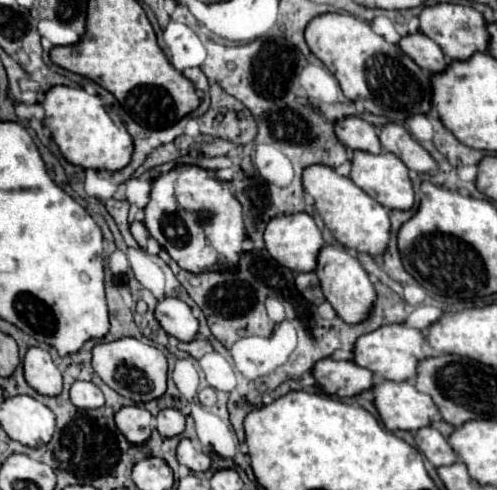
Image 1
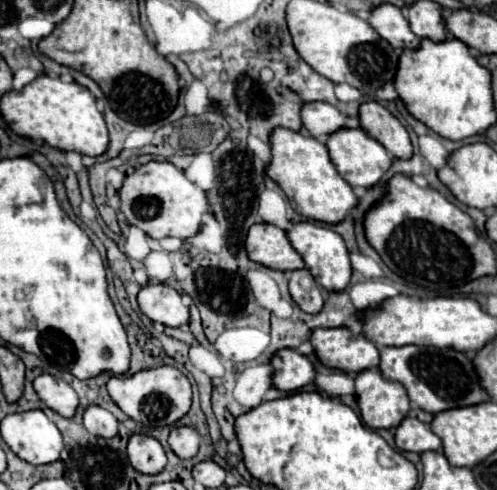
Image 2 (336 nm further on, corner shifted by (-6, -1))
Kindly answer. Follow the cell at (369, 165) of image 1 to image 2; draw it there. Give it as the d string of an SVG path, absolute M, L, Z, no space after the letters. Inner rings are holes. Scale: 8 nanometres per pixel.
M340 129L328 137L326 143L332 163L336 165L338 173L352 185L352 187L374 187L380 183L388 167L394 163L394 157L388 155L384 145L380 145L376 139L368 137L362 129Z

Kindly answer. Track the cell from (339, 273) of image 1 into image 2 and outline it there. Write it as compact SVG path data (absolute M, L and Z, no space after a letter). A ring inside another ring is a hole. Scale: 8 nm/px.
M294 223L294 227L288 231L288 239L292 247L302 255L306 267L310 269L312 277L318 285L322 285L326 291L344 291L352 277L352 263L350 263L350 251L346 249L344 239L328 229L326 225L314 225L314 223Z

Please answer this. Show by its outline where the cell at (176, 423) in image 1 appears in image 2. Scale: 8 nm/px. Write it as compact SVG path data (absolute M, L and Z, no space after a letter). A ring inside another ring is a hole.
M174 427L168 437L168 445L180 459L190 459L198 453L200 435L194 427Z

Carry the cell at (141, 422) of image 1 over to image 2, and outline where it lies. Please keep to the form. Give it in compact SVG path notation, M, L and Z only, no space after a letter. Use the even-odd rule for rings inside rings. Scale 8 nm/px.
M136 433L128 441L128 459L132 467L140 473L160 473L166 465L166 453L158 439L150 435Z

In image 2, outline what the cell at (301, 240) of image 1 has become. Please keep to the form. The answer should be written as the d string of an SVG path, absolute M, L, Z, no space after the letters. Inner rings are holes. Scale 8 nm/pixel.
M256 223L250 227L246 251L252 261L276 271L294 271L306 267L304 259L290 245L286 231L272 223Z

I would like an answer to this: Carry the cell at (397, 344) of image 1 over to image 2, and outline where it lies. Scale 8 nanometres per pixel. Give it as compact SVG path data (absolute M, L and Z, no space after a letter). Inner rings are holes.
M346 327L312 331L312 345L326 367L346 373L360 373L380 365L378 345L364 335L354 335Z

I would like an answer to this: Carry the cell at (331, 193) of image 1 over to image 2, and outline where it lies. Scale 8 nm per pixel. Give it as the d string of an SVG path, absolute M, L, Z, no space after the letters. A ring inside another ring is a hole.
M278 127L270 135L270 145L272 145L272 161L266 173L270 175L272 181L280 185L286 197L292 199L292 207L296 213L312 221L336 225L344 221L348 211L360 203L360 199L354 195L354 189L336 171L328 155L328 147L318 143L314 137L304 137L304 133Z

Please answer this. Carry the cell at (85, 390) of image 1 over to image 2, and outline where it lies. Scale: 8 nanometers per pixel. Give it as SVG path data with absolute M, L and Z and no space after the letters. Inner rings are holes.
M88 405L84 411L84 427L98 437L114 437L114 433L118 433L118 421L116 417L106 411L100 405Z

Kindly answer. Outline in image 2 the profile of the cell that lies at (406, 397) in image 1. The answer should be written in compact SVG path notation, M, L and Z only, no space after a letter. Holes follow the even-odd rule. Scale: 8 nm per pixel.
M376 367L358 373L356 399L364 423L372 429L398 427L410 411L404 385L384 379Z

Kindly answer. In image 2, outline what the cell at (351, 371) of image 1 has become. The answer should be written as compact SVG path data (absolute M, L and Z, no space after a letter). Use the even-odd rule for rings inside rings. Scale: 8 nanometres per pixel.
M280 349L272 357L272 367L274 367L274 387L286 393L312 385L316 379L316 369L312 361L294 349Z

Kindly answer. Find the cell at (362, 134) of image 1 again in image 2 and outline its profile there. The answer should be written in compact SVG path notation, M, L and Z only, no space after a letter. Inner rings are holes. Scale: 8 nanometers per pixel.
M314 101L314 103L306 103L302 107L302 125L304 125L304 129L312 137L315 137L324 144L329 135L340 131L340 129L344 129L344 127L348 127L346 121L348 121L348 117L342 115L330 103Z

